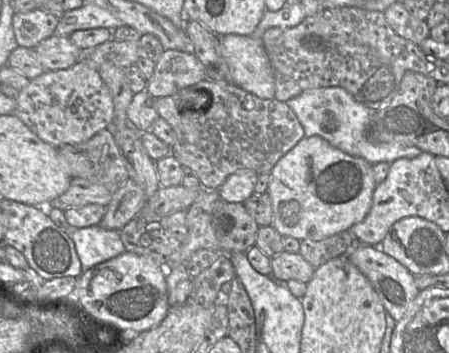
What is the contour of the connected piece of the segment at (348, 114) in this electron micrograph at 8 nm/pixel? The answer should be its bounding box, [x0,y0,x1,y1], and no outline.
[286,87,422,165]

